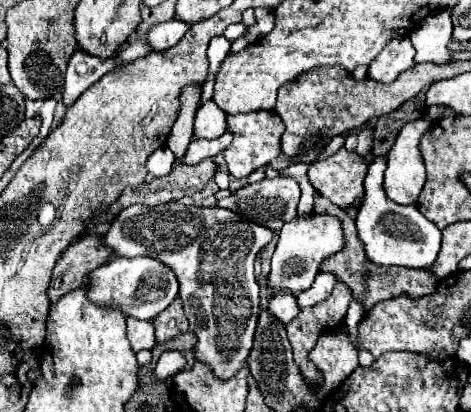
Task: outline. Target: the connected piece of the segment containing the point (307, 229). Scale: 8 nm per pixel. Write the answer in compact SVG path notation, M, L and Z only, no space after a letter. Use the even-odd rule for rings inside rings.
M311 214L307 218L297 216L291 222L283 224L279 244L271 258L271 272L267 278L271 296L275 296L277 292L291 292L293 296L297 296L305 288L311 288L315 276L319 274L321 260L325 260L325 256L333 256L341 252L343 246L345 246L345 238L343 238L341 220L337 216L329 216L329 214Z

